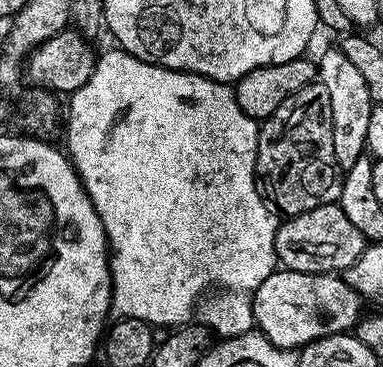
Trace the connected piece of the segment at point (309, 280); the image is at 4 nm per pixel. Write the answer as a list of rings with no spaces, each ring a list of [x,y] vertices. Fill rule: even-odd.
[[[277,269],[252,292],[252,307],[256,328],[266,336],[275,347],[294,350],[302,348],[313,340],[323,339],[325,336],[344,334],[359,321],[363,309],[362,296],[352,289],[349,284],[333,273],[307,274],[304,271]]]

